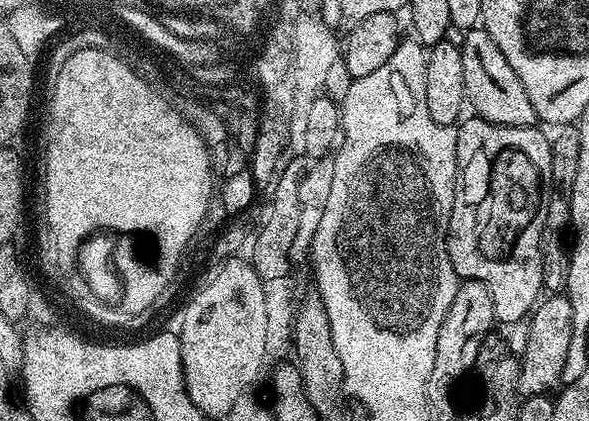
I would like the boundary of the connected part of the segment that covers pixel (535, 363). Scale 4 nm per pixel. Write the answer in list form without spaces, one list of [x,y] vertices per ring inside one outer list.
[[[555,292],[547,297],[529,315],[529,340],[519,358],[519,392],[523,396],[550,395],[551,389],[562,383],[565,359],[569,356],[569,340],[573,340],[573,304],[563,292]]]

